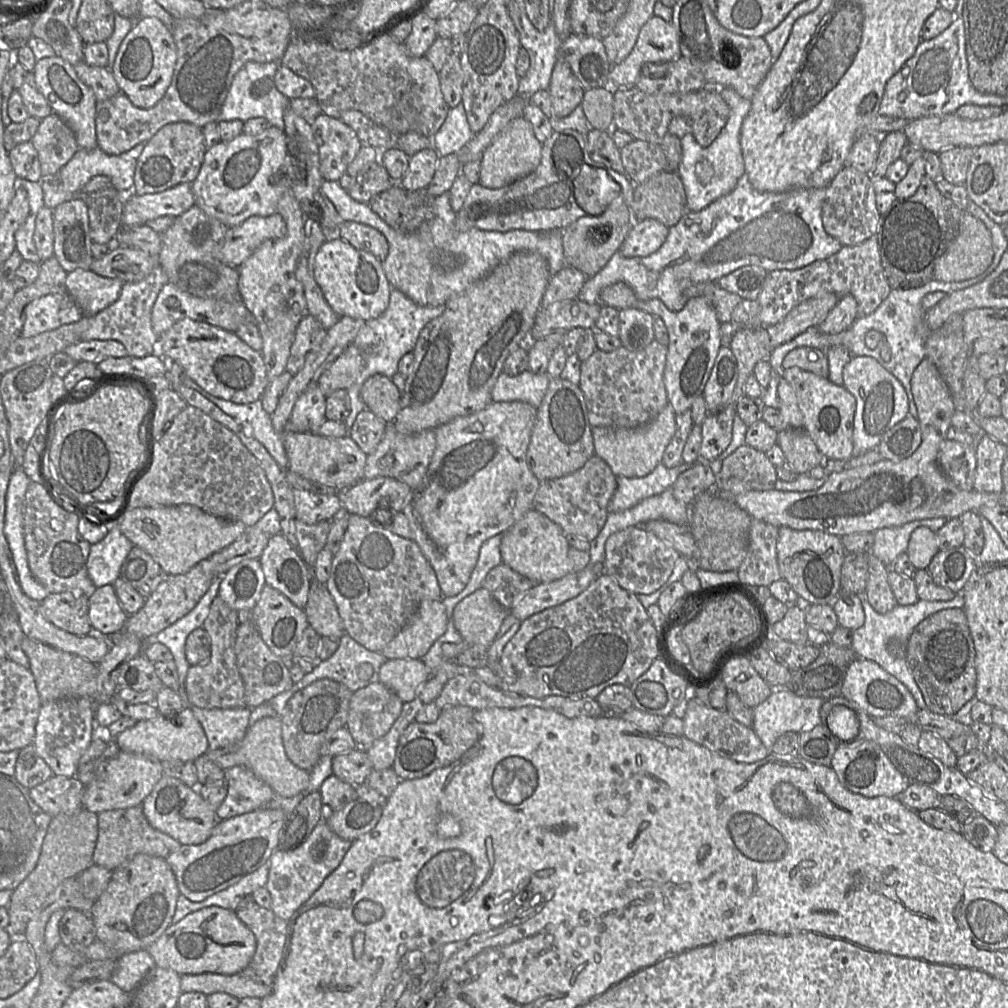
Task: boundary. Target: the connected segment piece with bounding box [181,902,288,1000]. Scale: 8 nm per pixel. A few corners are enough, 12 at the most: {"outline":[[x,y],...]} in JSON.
{"outline":[[255,902],[235,912],[256,951],[234,975],[181,975],[182,992],[239,1000],[272,992],[288,921]]}

